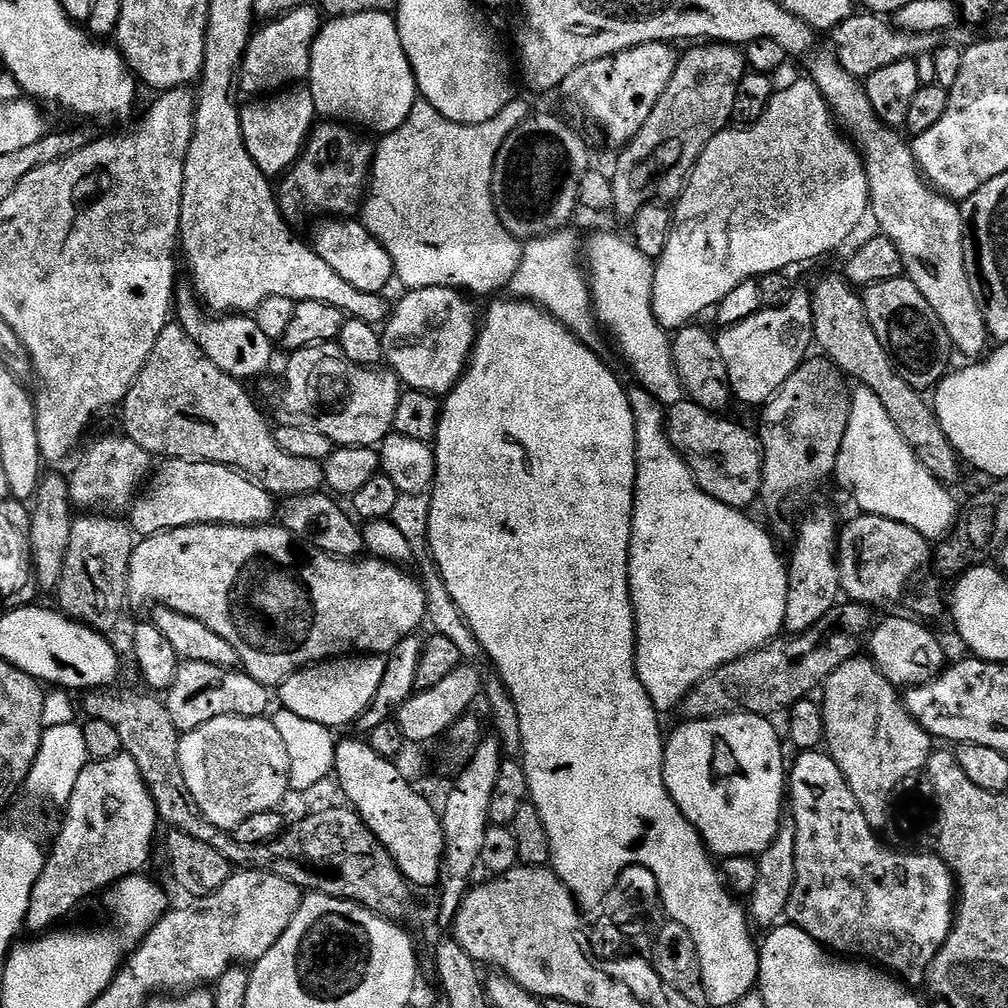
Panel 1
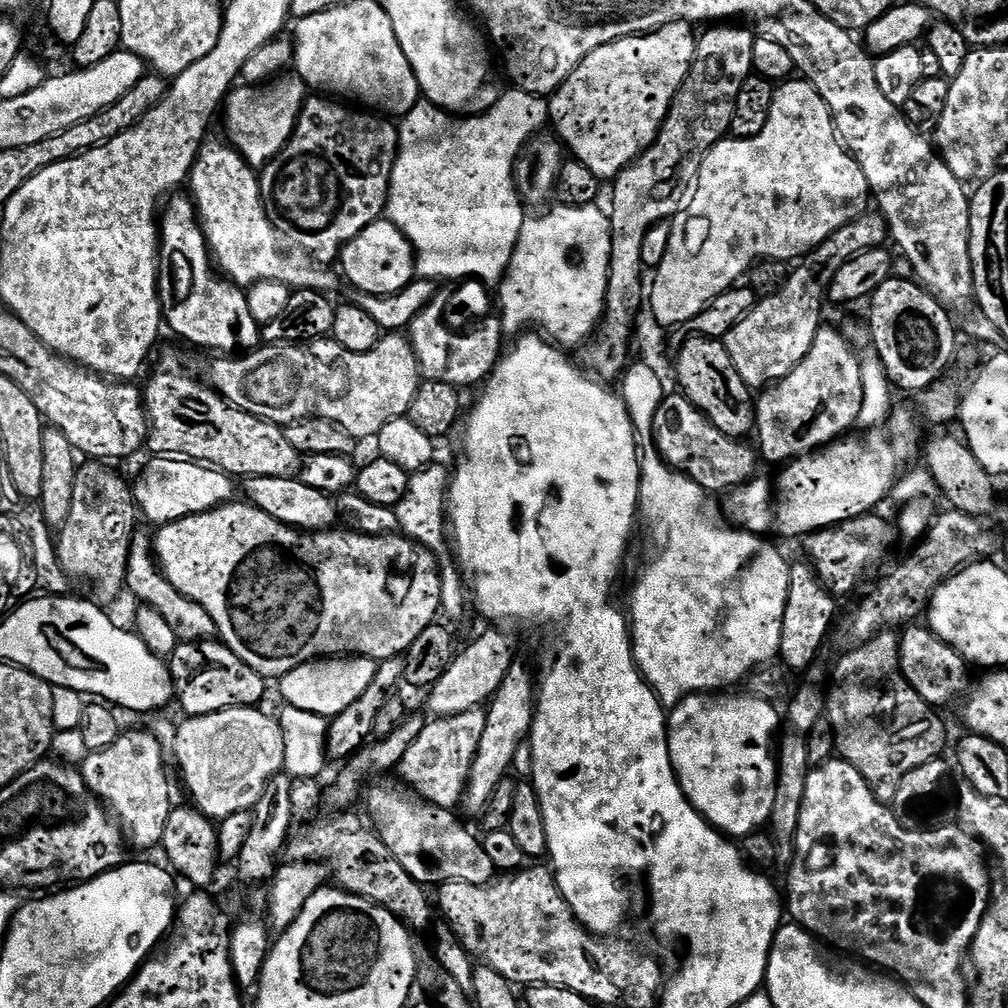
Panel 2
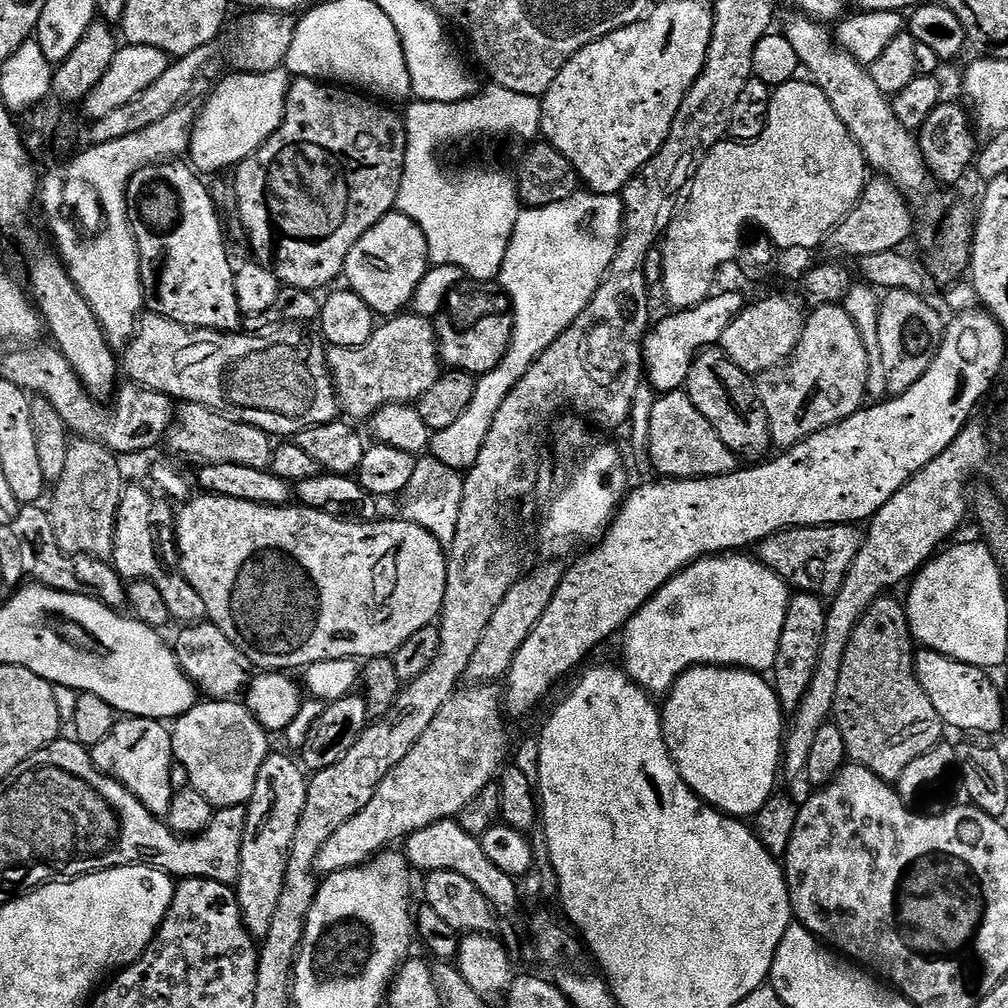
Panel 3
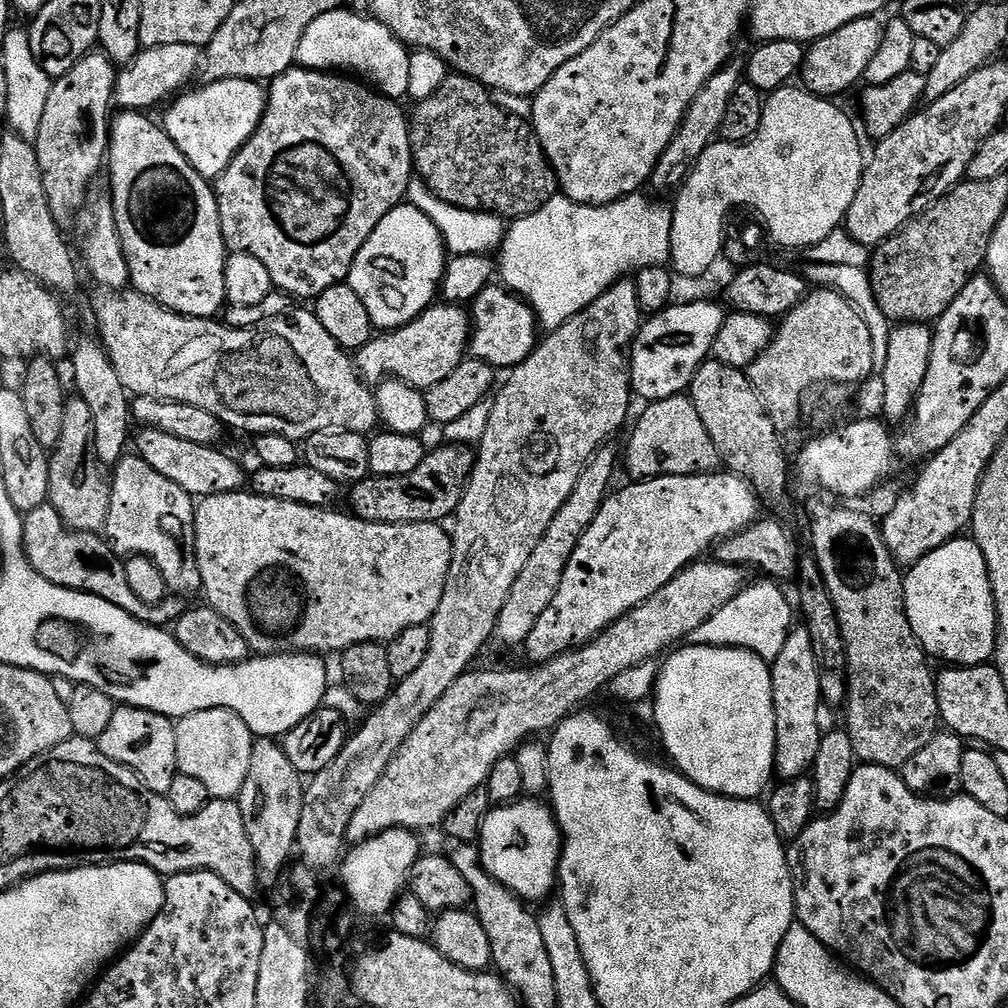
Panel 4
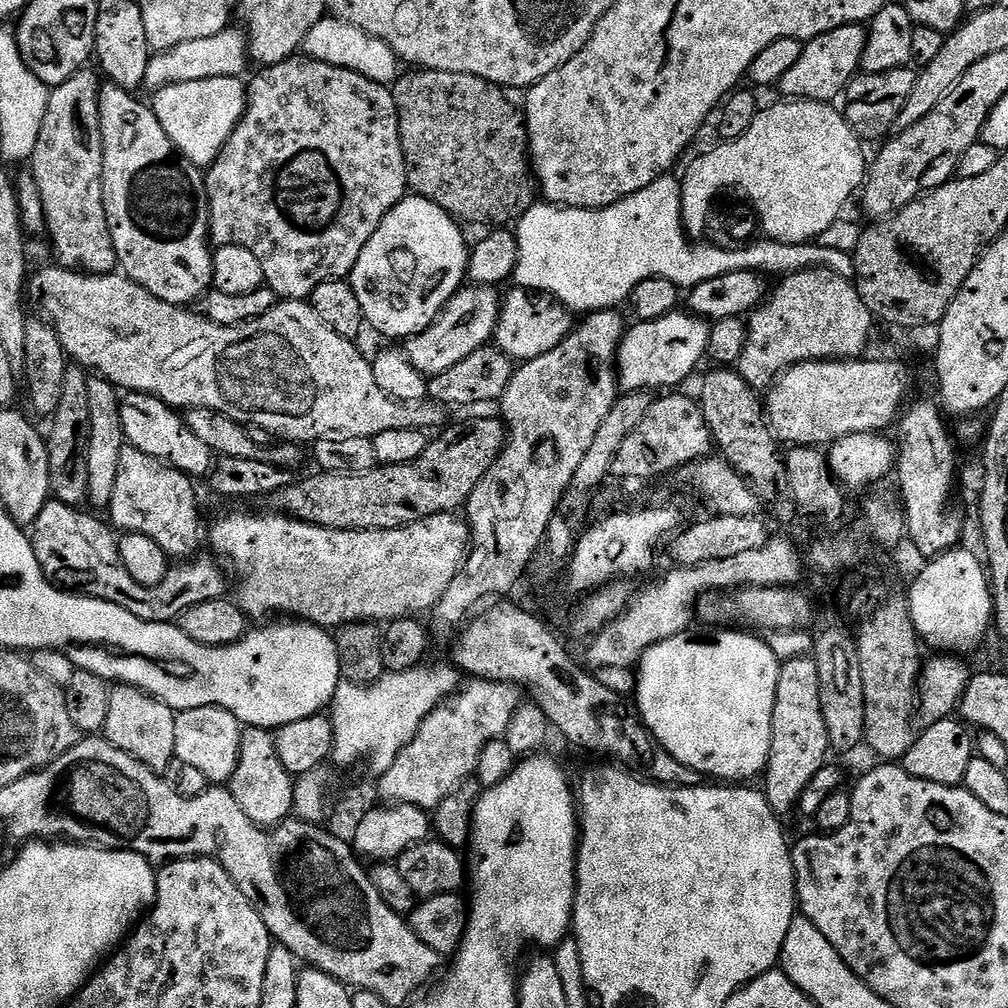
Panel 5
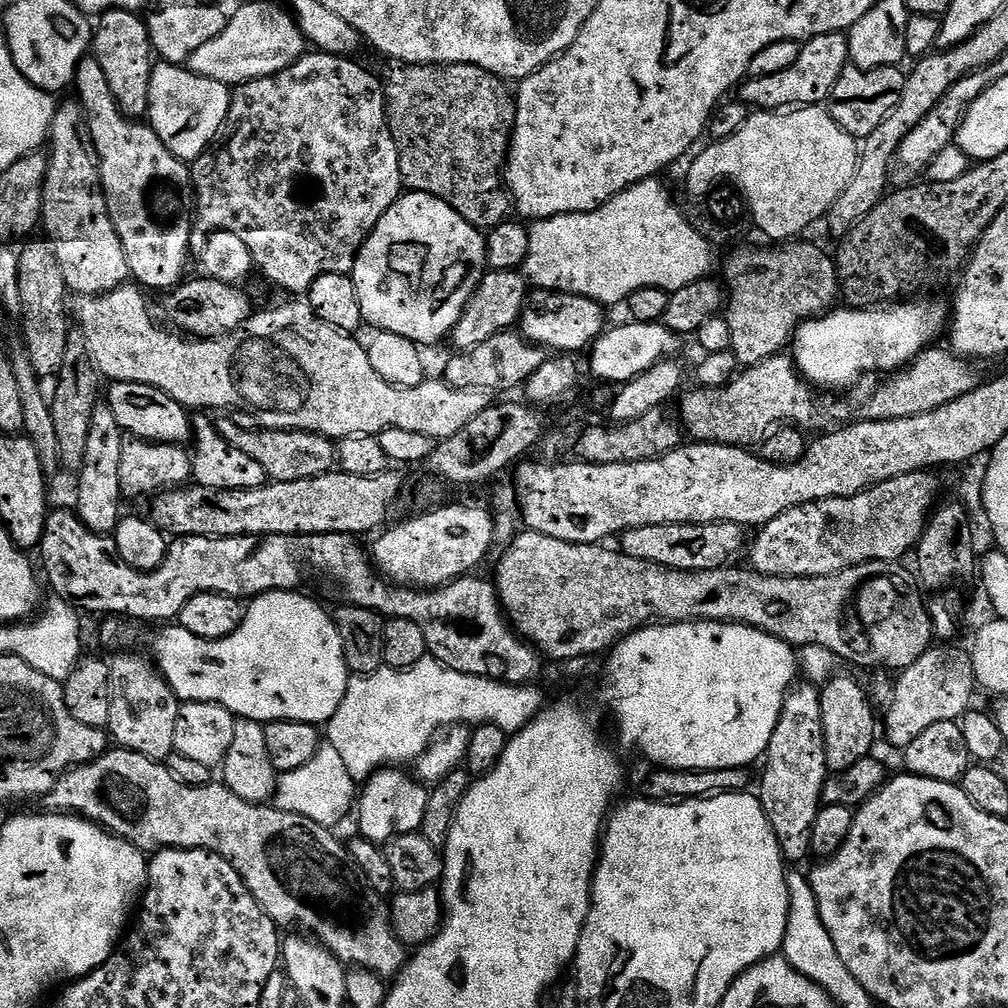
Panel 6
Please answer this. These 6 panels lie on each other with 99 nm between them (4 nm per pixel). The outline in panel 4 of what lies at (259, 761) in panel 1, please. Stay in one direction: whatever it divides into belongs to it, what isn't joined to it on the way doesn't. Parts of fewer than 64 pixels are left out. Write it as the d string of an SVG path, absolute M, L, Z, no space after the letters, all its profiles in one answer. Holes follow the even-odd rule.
M225 708L202 710L198 714L181 716L175 721L178 758L176 766L182 774L204 783L213 800L239 797L250 770L250 754L254 737L238 714Z

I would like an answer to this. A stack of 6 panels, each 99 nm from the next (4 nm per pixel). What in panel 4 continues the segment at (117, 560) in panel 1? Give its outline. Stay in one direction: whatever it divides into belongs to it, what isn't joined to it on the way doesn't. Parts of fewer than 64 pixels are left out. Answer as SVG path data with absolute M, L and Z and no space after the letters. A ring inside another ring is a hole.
M78 398L65 399L62 434L48 457L48 469L48 503L58 510L65 526L73 532L103 533L110 514L112 485L94 448L94 414L90 414L90 406Z

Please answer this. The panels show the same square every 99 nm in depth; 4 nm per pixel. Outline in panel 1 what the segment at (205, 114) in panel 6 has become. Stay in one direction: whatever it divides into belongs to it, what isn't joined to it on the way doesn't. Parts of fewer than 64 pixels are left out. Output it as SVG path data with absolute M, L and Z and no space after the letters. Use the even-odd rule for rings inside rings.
M292 86L267 98L260 98L257 104L252 104L249 108L247 105L242 112L244 140L256 160L256 165L270 178L287 172L301 158L310 140L310 133L317 123L316 99L307 87L300 87L304 86Z

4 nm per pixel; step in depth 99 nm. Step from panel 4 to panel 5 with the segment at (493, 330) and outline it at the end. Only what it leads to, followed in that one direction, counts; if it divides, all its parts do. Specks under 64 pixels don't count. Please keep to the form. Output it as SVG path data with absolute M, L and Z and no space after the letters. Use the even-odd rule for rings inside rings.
M519 286L509 287L508 290L509 292L505 291L502 296L494 344L504 351L509 360L523 362L538 358L542 354L550 354L550 350L554 350L558 342L571 334L574 316L565 304L553 296L537 294Z

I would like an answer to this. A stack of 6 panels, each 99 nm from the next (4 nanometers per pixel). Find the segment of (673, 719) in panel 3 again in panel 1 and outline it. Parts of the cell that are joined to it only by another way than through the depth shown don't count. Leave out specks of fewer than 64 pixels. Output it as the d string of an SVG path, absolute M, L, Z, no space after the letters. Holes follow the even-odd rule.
M729 712L727 716L711 716L708 720L688 720L681 728L676 728L667 737L664 745L664 783L668 785L674 802L680 807L680 812L696 827L705 844L717 857L730 856L759 857L772 845L780 833L782 821L780 811L786 808L786 764L784 768L784 744L776 733L773 721L766 716L755 716L753 712Z

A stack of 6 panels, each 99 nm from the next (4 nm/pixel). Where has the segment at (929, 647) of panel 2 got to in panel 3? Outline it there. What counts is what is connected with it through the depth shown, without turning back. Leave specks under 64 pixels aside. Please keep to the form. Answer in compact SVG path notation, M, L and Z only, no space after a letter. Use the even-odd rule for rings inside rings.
M920 650L916 652L916 677L926 690L926 698L930 698L930 703L934 710L938 710L938 718L949 729L957 728L960 732L996 732L1004 724L1004 700L1000 697L998 689L992 685L992 680L987 671L978 666L970 666L966 662L952 660L948 656L943 656L937 652Z

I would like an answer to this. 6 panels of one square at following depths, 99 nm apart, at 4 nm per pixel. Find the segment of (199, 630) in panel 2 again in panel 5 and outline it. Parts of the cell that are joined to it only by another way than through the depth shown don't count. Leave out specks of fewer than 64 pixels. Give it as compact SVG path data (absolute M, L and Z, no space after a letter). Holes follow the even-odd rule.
M126 446L122 450L122 458L118 458L118 479L114 485L112 504L106 509L112 515L110 524L113 529L127 534L146 534L146 538L154 538L158 546L170 558L192 558L201 551L200 548L200 512L196 509L196 488L193 477L179 472L158 458L150 458L150 454L142 454L142 450Z

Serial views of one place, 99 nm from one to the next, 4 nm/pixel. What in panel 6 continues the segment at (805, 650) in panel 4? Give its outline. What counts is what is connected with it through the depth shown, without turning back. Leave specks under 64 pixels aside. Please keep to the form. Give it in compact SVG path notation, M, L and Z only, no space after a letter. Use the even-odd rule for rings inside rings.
M800 682L789 691L778 718L778 726L774 726L763 764L764 773L760 776L758 795L766 810L766 818L778 838L780 853L788 862L804 860L812 852L814 818L818 818L820 813L824 783L830 775L826 762L826 742L822 734L820 688L817 685Z

